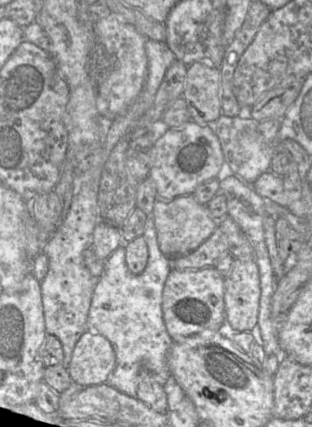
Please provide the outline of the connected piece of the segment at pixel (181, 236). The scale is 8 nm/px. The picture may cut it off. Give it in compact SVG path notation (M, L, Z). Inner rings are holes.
M193 195L179 196L171 201L157 199L154 203L151 218L154 220L159 248L161 252L171 260L176 257L186 255L197 249L211 236L217 227L217 221L209 215L206 206L200 204Z

